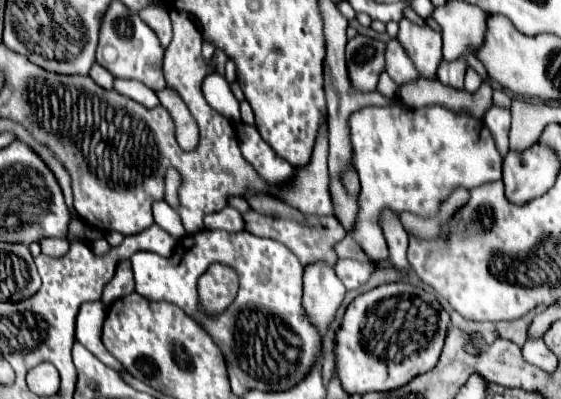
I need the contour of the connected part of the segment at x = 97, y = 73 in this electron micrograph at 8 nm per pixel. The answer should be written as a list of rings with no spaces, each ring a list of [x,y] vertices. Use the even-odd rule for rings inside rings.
[[[93,64],[91,66],[91,72],[89,72],[89,76],[99,84],[99,86],[103,86],[103,88],[107,88],[107,90],[111,90],[113,88],[113,76],[101,66],[101,64]]]

